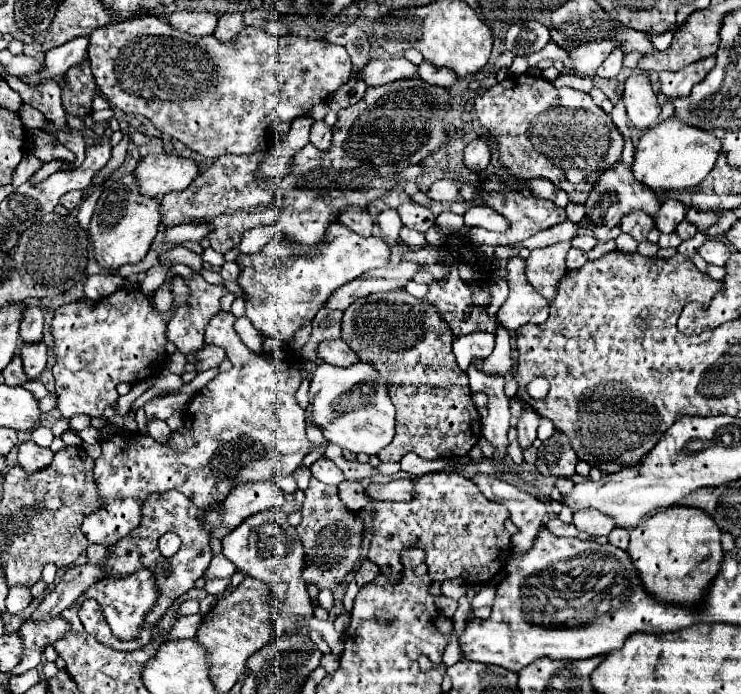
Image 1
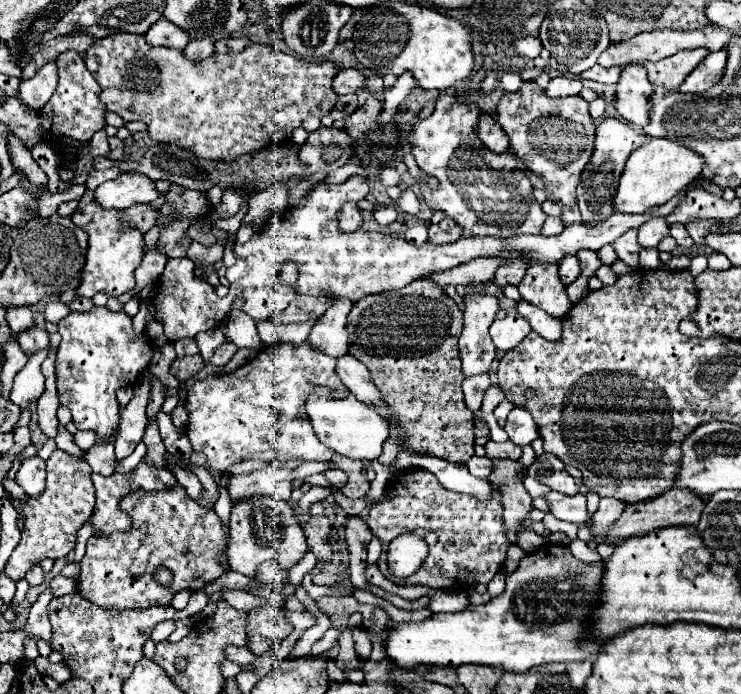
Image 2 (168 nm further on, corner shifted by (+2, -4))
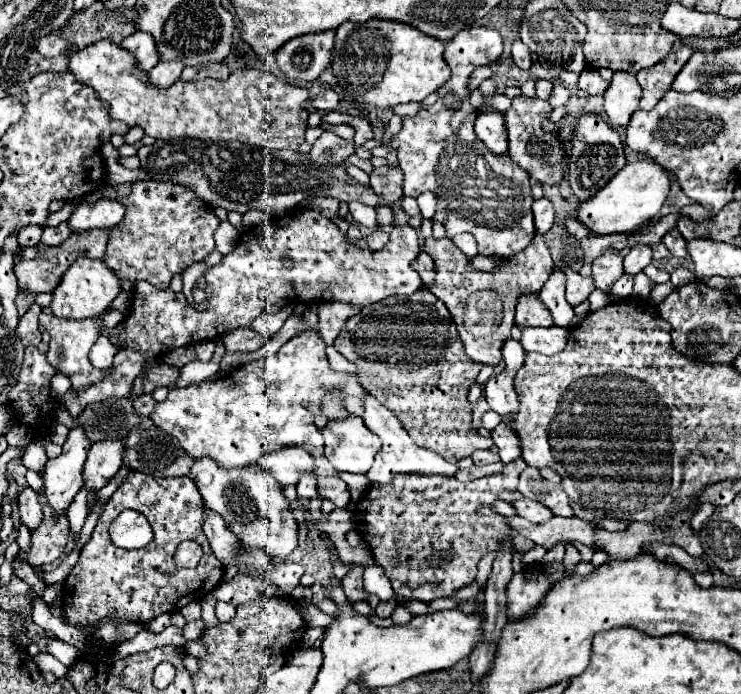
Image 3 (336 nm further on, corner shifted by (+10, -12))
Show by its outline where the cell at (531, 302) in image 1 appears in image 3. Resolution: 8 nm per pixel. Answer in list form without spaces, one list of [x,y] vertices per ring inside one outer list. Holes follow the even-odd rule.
[[[560,326],[552,328],[524,328],[520,344],[526,352],[538,352],[538,354],[558,354],[568,340],[568,330]]]

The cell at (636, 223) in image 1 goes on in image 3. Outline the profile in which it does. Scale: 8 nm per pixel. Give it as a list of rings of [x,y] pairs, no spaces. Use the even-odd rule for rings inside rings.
[[[608,248],[606,254],[596,256],[592,260],[592,280],[596,290],[602,290],[604,294],[610,296],[612,284],[622,276],[620,264],[622,264],[622,256],[614,248]]]

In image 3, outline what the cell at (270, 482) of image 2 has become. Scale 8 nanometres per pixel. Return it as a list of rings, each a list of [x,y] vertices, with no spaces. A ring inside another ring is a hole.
[[[284,446],[280,450],[272,450],[260,458],[260,466],[270,470],[282,486],[296,484],[302,474],[312,474],[314,458],[302,446]]]

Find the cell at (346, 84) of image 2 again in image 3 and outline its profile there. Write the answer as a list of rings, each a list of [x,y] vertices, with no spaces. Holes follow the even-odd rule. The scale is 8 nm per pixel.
[[[326,88],[320,94],[316,94],[316,96],[310,98],[310,106],[314,110],[324,110],[324,112],[336,110],[338,108],[338,102],[340,102],[340,96],[332,88]]]

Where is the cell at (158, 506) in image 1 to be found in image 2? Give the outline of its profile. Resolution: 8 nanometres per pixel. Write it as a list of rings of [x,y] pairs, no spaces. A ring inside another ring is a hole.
[[[174,488],[172,492],[144,492],[136,490],[132,496],[124,496],[120,502],[120,508],[124,508],[132,516],[132,530],[128,532],[114,532],[108,536],[92,536],[86,546],[86,554],[80,562],[82,572],[78,578],[78,594],[96,604],[98,608],[104,610],[146,610],[152,606],[160,604],[170,604],[174,592],[178,590],[202,590],[206,582],[218,578],[224,568],[220,564],[220,552],[226,548],[226,528],[216,516],[216,512],[202,508],[196,504],[184,488]],[[158,566],[166,566],[174,574],[174,582],[170,588],[160,586],[154,578],[152,572]]]

